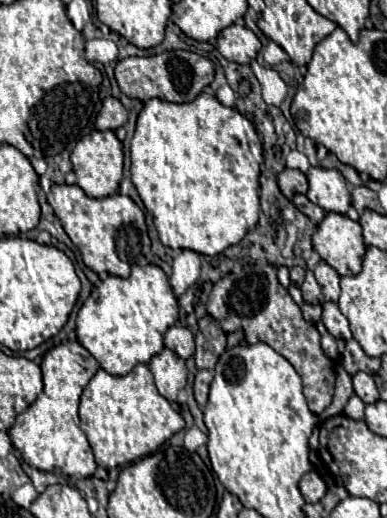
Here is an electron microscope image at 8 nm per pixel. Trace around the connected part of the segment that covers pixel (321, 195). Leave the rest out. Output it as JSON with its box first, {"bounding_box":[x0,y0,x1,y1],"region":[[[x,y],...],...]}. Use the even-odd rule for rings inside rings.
{"bounding_box":[307,168,351,214],"region":[[[311,168],[307,180],[309,180],[307,198],[313,204],[321,206],[325,212],[347,214],[351,206],[351,192],[339,170]]]}

